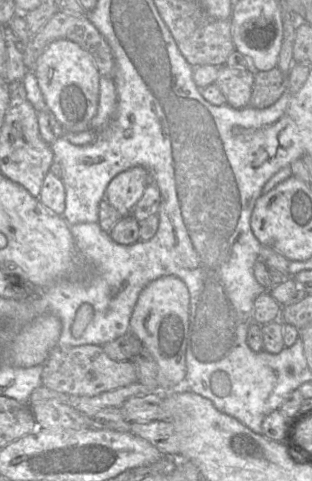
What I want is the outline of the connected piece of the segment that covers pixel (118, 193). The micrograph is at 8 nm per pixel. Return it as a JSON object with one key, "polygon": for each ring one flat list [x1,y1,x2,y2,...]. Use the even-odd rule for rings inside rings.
{"polygon":[[144,167,129,168,112,178,106,187,104,200,122,217,130,215,149,182,150,176]]}

